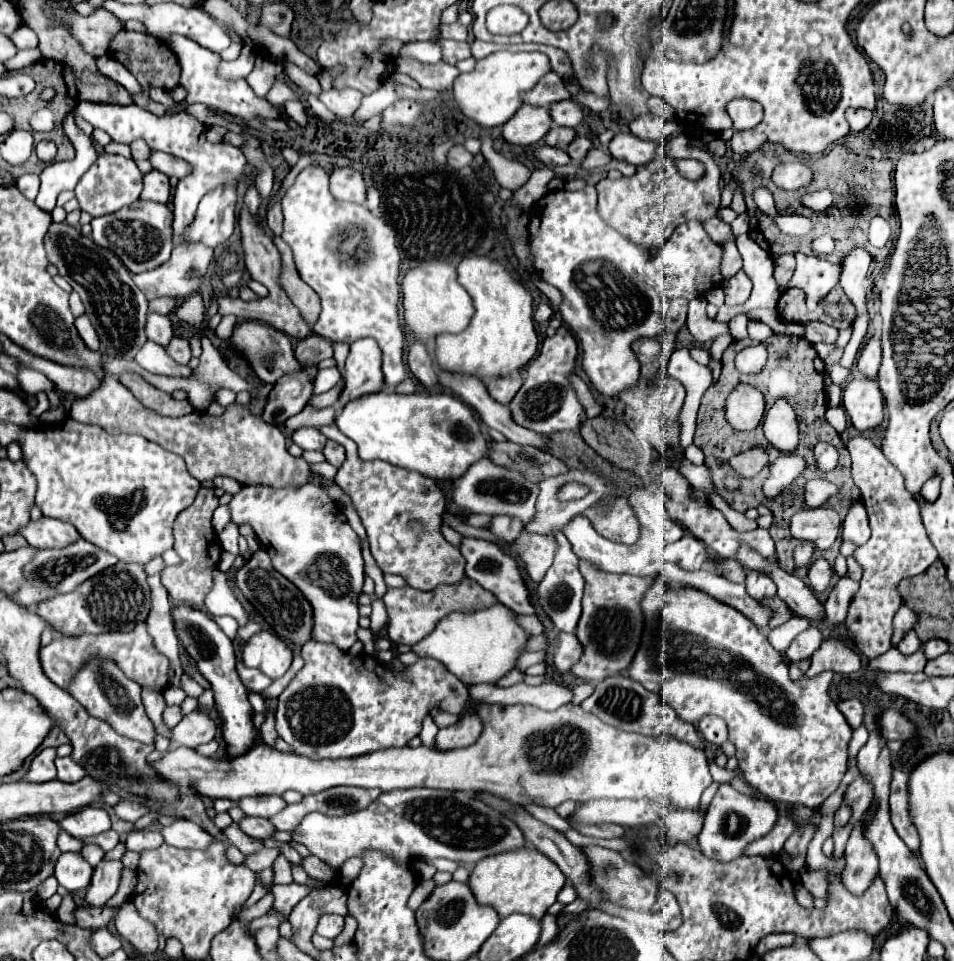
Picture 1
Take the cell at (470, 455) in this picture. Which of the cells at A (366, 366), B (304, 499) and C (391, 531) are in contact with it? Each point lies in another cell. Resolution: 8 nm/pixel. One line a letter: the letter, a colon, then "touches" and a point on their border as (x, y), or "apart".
A: touches (362, 395)
B: apart
C: touches (380, 459)

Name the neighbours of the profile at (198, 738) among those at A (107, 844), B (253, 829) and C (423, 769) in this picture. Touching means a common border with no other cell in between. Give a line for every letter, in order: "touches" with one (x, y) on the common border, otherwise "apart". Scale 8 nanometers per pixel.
A: apart
B: apart
C: touches (183, 746)

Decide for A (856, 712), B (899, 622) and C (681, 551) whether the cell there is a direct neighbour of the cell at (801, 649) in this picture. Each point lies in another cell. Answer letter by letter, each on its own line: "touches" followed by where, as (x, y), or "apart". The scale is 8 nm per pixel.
A: apart
B: apart
C: apart

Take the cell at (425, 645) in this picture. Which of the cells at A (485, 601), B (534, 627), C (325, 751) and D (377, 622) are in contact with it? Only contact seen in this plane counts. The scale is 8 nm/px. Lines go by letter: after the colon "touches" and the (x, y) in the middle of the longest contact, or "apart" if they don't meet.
A: touches (448, 615)
B: touches (520, 625)
C: touches (446, 669)
D: apart

